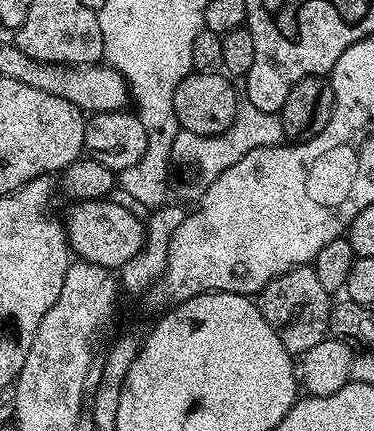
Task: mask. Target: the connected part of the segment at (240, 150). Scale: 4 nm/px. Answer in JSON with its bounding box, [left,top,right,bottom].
[171,100,285,192]

